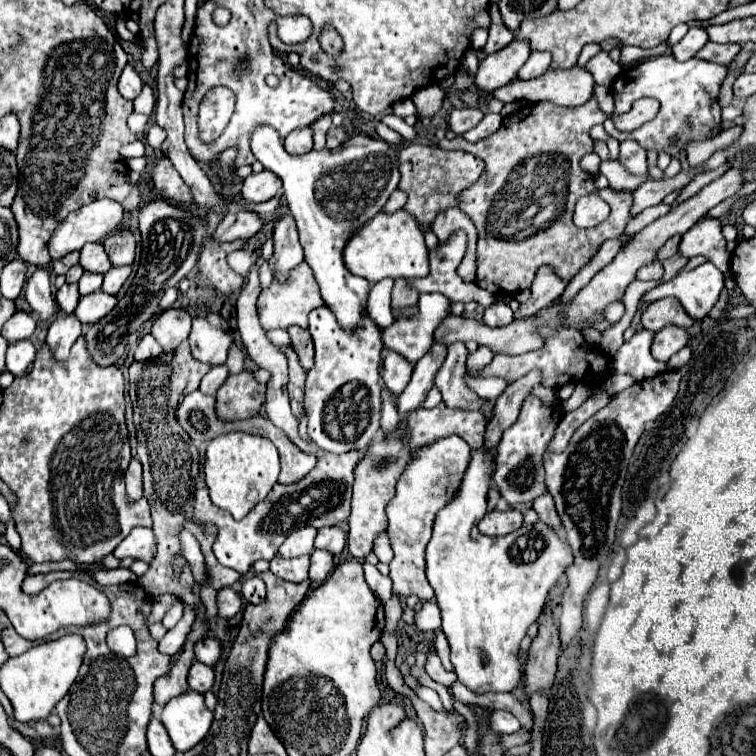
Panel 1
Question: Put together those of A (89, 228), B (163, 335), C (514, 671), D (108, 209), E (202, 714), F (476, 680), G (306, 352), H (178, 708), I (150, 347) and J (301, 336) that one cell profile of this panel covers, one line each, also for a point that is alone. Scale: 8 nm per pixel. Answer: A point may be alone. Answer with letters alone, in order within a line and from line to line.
A D
B
C F
E H
G J
I

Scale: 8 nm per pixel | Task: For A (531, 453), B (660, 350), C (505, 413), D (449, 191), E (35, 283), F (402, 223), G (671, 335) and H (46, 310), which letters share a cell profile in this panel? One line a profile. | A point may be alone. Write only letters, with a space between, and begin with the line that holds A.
A
B G
C
D
E H
F

